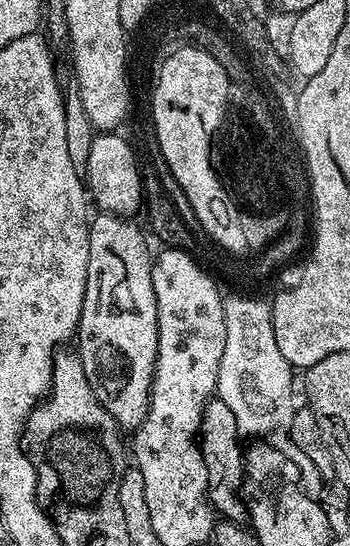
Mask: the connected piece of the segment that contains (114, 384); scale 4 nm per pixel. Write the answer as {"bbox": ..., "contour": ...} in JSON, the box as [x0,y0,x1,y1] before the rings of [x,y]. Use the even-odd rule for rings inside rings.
{"bbox":[77,212,159,431],"contour":[[[100,212],[99,218],[89,225],[89,271],[83,310],[77,330],[77,352],[85,367],[85,379],[97,395],[97,403],[115,417],[115,424],[123,431],[134,431],[145,419],[151,384],[155,374],[155,360],[159,352],[159,328],[157,327],[157,295],[153,295],[151,267],[153,253],[147,250],[148,238],[144,230],[134,225],[134,220],[116,217],[114,213]]]}

